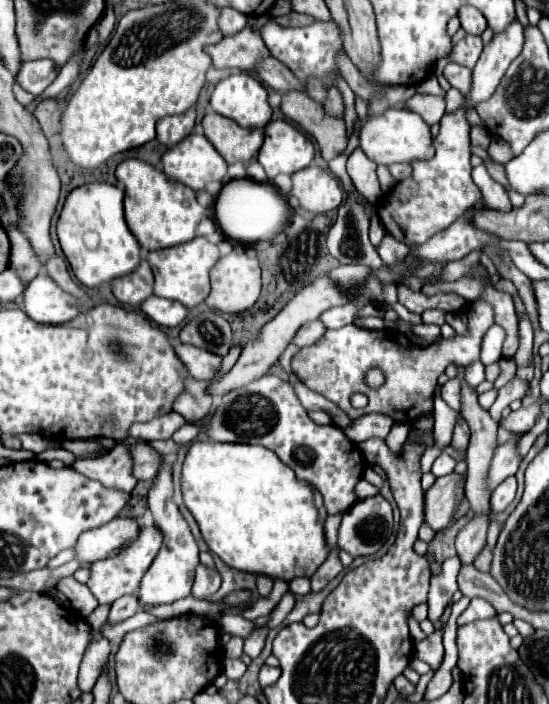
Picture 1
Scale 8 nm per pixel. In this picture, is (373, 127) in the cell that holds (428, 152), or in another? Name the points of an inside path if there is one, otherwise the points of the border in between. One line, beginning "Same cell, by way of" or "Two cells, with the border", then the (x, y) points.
Same cell, by way of (402, 133)

